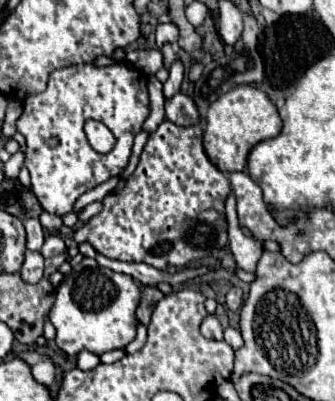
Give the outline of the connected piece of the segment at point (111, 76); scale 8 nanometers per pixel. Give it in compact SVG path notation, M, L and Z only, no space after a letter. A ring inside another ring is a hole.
M115 63L107 67L73 65L53 71L49 75L47 89L43 93L29 95L23 101L23 115L17 121L17 131L21 131L27 141L25 167L31 173L31 187L41 207L63 217L85 191L119 175L127 167L133 139L141 131L147 115L147 75L139 69ZM87 119L103 121L113 131L117 145L111 153L101 155L91 149L83 131L83 123ZM51 135L59 139L59 145L53 149L45 143Z

